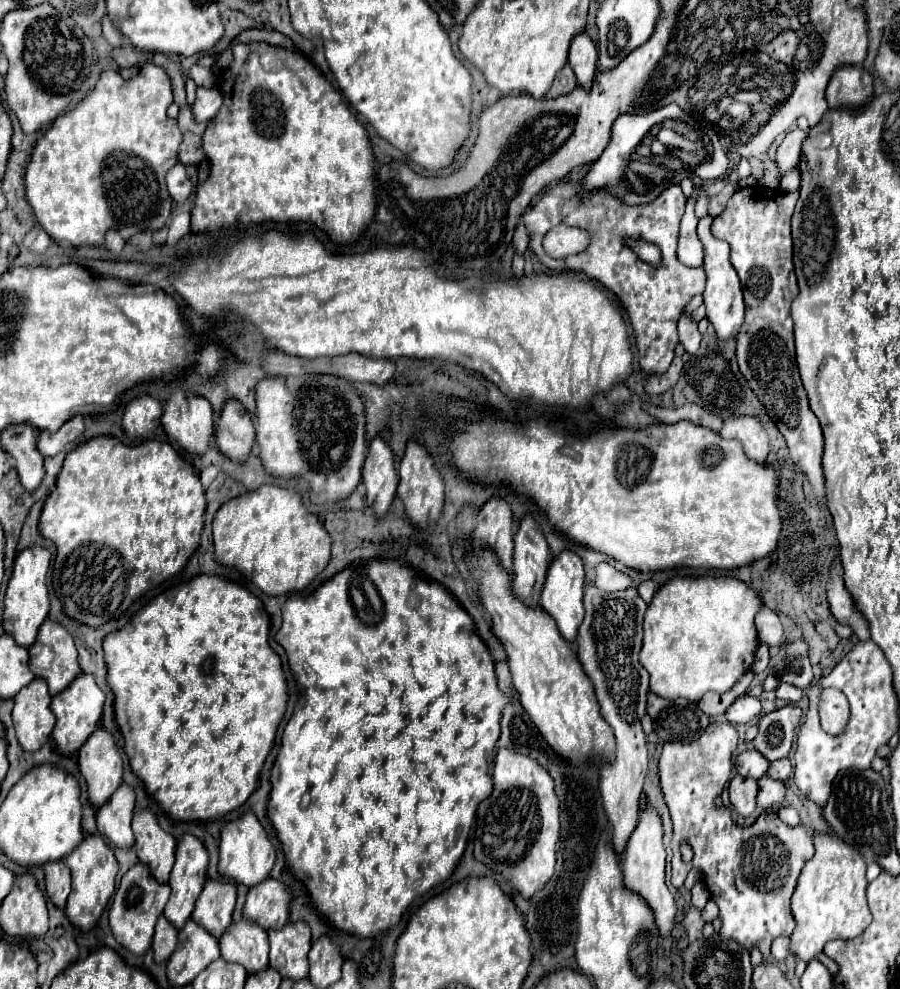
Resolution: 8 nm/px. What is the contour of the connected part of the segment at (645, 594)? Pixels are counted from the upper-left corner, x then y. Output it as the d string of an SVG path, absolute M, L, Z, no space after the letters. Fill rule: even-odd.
M648 579L648 581L642 581L642 583L638 585L638 593L640 593L640 597L642 597L646 603L652 601L656 589L658 589L658 585L656 585L654 581L650 581L650 579Z

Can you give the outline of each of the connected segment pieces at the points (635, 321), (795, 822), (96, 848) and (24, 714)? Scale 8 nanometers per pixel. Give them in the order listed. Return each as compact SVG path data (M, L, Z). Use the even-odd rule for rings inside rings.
M560 181L554 187L546 189L536 203L522 215L522 221L528 229L530 247L540 259L542 265L554 271L582 271L586 277L600 281L608 287L616 297L620 297L622 305L630 315L630 323L636 335L636 347L640 351L640 367L646 373L664 373L674 359L674 347L678 343L676 323L690 299L704 291L706 275L702 267L686 267L676 259L676 239L678 239L678 225L684 213L686 197L678 185L664 189L654 201L648 205L630 207L608 189L592 191L588 197L582 197L582 183L580 181ZM556 225L570 225L584 229L590 235L590 245L586 251L564 257L552 259L542 249L542 237ZM624 239L642 239L646 243L658 245L662 251L662 265L650 267L638 259L632 247L624 245Z
M780 807L778 817L780 817L786 825L790 825L790 827L800 827L800 825L802 825L802 821L800 821L800 817L798 817L798 811L792 809L792 807Z
M86 835L84 841L66 857L66 865L72 871L72 893L66 903L66 915L76 927L80 927L82 931L88 931L100 919L104 907L108 905L116 889L118 861L110 845L100 835Z
M34 679L26 689L22 689L22 693L18 693L18 697L14 697L12 719L16 737L24 751L36 751L48 741L56 723L50 701L52 695L42 679Z

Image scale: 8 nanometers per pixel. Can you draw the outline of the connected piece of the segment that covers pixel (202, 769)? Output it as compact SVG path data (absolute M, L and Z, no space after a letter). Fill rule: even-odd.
M200 573L190 581L154 597L120 631L114 631L110 633L110 637L106 637L104 649L106 649L106 665L110 669L108 683L112 685L112 691L118 701L116 721L126 741L124 749L130 759L130 767L144 781L146 791L154 795L160 807L174 821L210 821L222 817L228 811L238 809L256 789L260 769L274 743L276 729L284 717L288 703L288 683L278 653L274 653L272 647L268 645L268 631L270 631L270 617L264 611L264 605L258 597L254 597L248 589L244 589L234 581Z

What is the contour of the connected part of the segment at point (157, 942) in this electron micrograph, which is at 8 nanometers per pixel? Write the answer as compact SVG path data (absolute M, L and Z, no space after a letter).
M164 915L158 917L158 925L156 925L156 933L154 933L154 941L152 941L152 951L154 951L154 959L158 963L166 961L170 957L170 953L176 949L178 943L178 929L174 929L174 925L170 925Z

